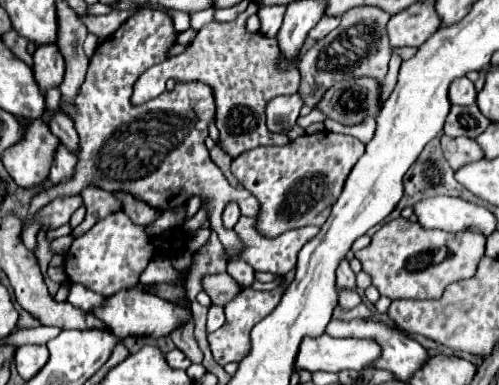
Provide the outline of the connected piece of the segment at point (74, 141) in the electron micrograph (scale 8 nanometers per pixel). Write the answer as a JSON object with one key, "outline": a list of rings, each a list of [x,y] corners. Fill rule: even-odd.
{"outline":[[[54,112],[48,120],[50,130],[54,136],[60,138],[62,144],[68,144],[68,148],[72,152],[78,152],[78,134],[74,132],[74,124],[72,120],[64,114],[64,112]]]}

